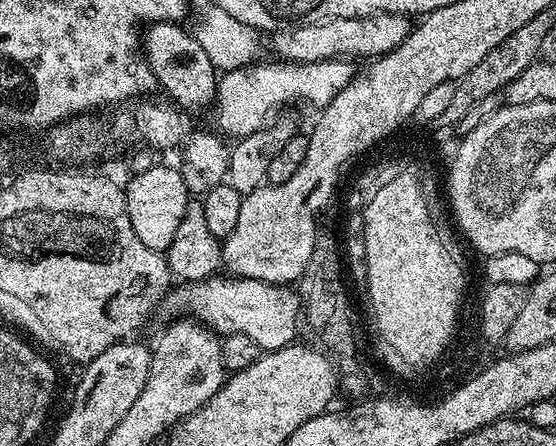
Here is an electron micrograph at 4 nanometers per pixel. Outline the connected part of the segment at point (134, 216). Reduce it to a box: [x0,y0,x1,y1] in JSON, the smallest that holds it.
[124,166,192,253]

